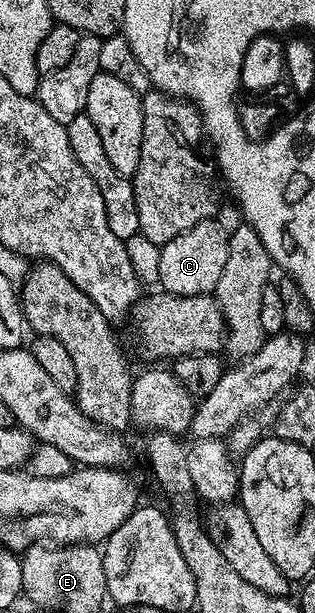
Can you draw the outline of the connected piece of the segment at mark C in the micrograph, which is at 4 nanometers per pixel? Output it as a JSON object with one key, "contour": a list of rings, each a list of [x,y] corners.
{"contour":[[[217,219],[205,220],[184,234],[176,234],[172,242],[161,245],[159,278],[157,283],[161,291],[177,296],[204,296],[213,293],[220,282],[220,274],[228,263],[230,237],[227,229],[218,225]]]}

